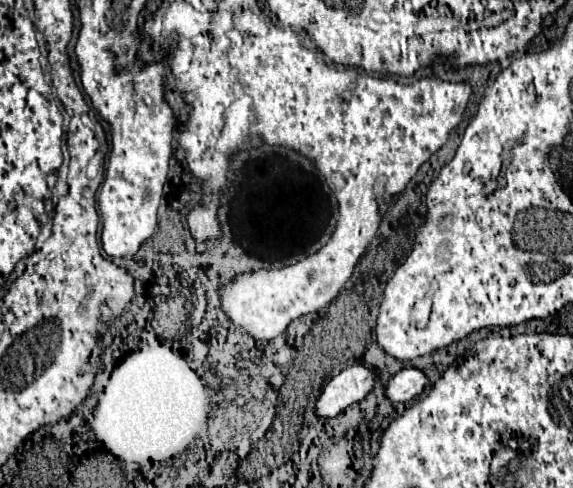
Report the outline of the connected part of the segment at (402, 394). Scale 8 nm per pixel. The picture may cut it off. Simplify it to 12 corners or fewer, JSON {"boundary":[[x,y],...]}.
{"boundary":[[400,369],[384,383],[390,403],[420,395],[428,379],[418,369]]}

